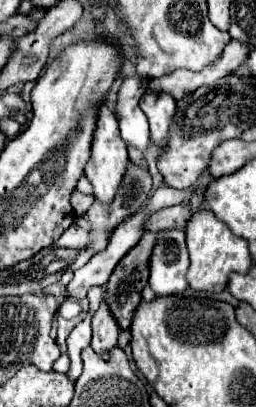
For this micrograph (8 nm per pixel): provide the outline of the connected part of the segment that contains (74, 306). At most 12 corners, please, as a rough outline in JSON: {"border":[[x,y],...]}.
{"border":[[67,299],[57,313],[65,319],[81,313],[79,303]]}

